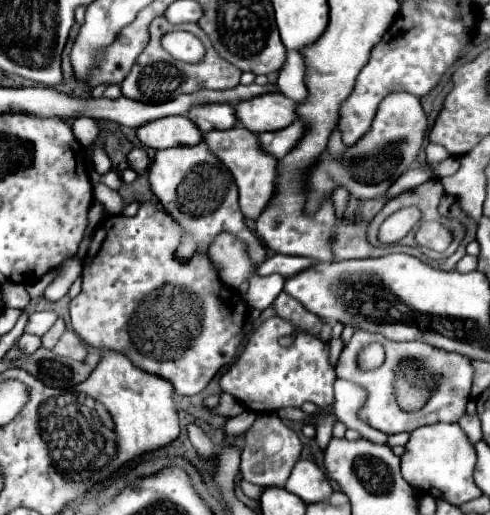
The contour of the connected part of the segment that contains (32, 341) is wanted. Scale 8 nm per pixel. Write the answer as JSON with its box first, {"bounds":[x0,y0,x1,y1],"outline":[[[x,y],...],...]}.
{"bounds":[17,333,41,355],"outline":[[[23,333],[17,345],[19,345],[19,349],[21,349],[23,353],[31,355],[31,353],[35,353],[35,351],[41,347],[41,337],[31,335],[31,333]]]}

